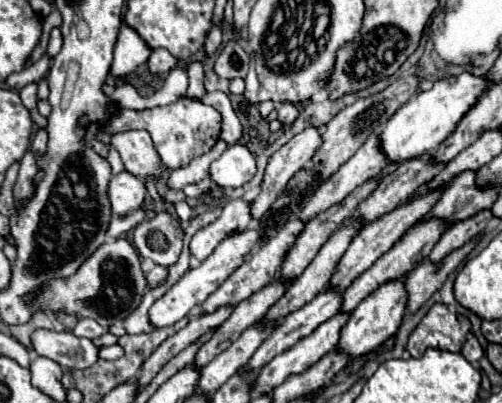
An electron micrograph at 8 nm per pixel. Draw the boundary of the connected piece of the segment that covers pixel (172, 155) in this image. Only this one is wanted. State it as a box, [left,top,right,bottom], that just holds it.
[104,101,222,169]

